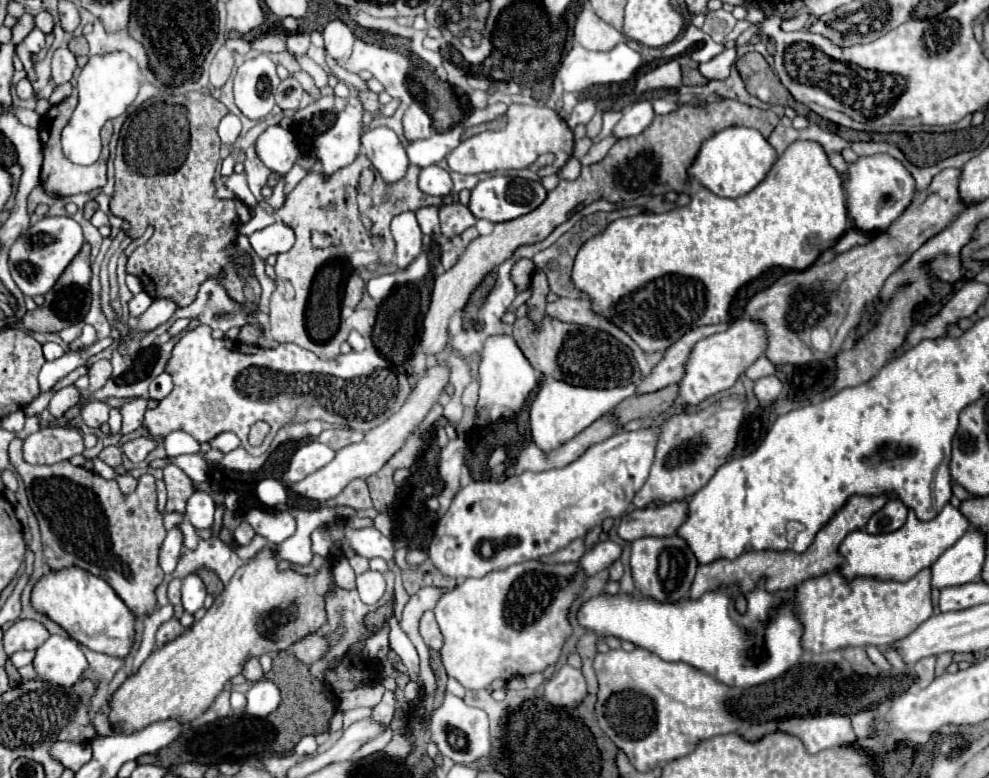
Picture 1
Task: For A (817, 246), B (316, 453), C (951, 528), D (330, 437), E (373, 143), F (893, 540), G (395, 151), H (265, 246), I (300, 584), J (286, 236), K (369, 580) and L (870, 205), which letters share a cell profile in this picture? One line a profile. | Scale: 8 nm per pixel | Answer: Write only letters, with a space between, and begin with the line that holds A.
A
B
C F
D
E G
H J
I
K
L

